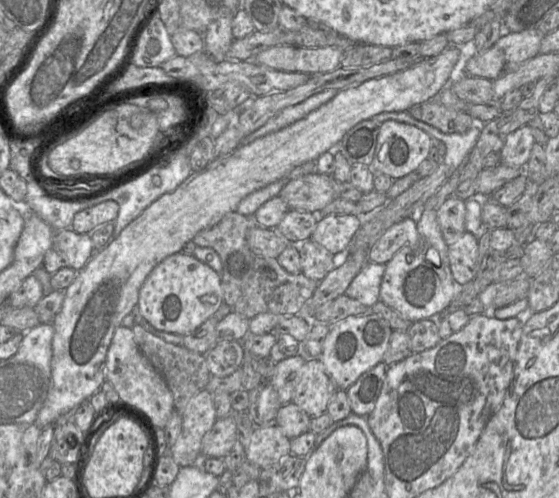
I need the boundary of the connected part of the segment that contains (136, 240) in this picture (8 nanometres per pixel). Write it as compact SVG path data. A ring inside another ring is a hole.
M450 45L438 55L420 59L418 63L405 70L369 79L360 84L351 84L339 90L333 99L306 117L247 145L240 145L230 154L213 160L203 170L192 172L174 191L162 195L148 206L113 242L101 250L96 250L86 265L77 271L76 278L64 291L65 299L61 311L55 315L51 323L54 327L51 385L34 424L41 428L54 424L60 416L76 409L100 390L106 381L106 357L114 333L121 326L124 317L137 307L140 288L162 260L181 252L185 244L198 232L218 223L226 214L236 211L240 201L250 193L287 177L293 169L309 161L315 161L324 152L333 152L345 133L359 122L383 112L407 111L414 105L435 99L456 75L459 56L459 46Z

